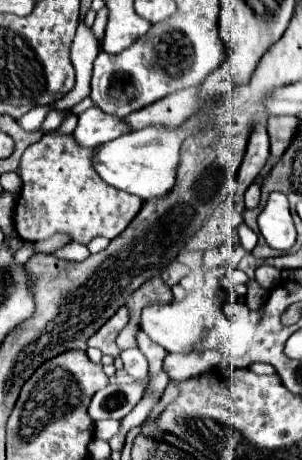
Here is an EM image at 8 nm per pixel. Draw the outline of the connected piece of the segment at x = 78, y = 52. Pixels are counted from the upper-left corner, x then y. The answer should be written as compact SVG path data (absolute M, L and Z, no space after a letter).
M79 23L77 35L75 35L73 47L71 47L71 61L75 65L77 81L75 81L75 87L71 89L71 93L67 97L63 97L61 101L53 103L53 107L71 109L73 105L77 105L81 99L85 99L89 95L91 69L93 69L93 61L95 61L97 53L99 53L99 41L93 37L89 27Z

